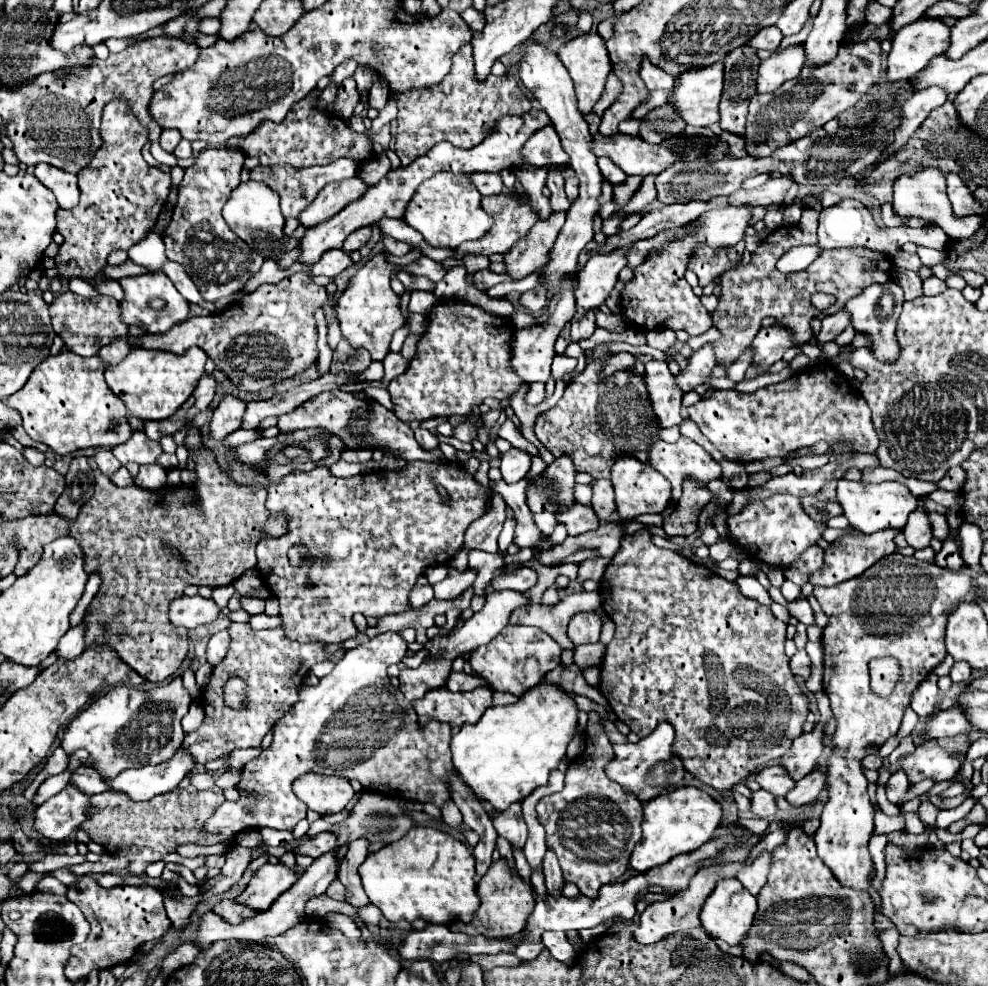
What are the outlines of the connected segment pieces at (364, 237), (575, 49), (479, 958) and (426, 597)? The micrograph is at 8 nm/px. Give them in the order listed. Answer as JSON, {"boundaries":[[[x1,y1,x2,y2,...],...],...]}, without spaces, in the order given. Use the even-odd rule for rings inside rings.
{"boundaries":[[[366,226,366,228,362,228,362,230,356,230,354,234,350,234,350,236,346,238,342,250,346,250,348,254,352,254,352,252,360,250,360,248,370,240,370,236,372,236,372,228,370,228,370,226]],[[588,32,588,34,580,34,576,38,572,38,570,42,562,44,558,48,558,58,564,62,566,70,570,72,572,80,574,80,574,88,576,88,576,98,578,98,578,110,582,114,592,112,592,106,600,100,602,92,604,92,604,84,606,78,612,70,610,58,608,58,608,50,604,46,604,40,598,36,598,32]],[[480,954,471,956,470,960,480,964,482,970,490,970,494,966,520,966,522,964,522,960,514,958,514,954]],[[416,584,410,592,410,602,412,602,412,608,420,608,424,604,428,604,430,600,434,598,434,590,430,584]]]}

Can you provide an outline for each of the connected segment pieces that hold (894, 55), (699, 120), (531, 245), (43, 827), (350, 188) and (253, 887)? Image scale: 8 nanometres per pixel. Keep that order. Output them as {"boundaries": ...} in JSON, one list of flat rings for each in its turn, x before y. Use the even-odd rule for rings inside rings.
{"boundaries":[[[920,18,918,22,904,26,892,38,892,50,890,50,888,68,886,68,886,82,912,80,914,74,918,74,918,70,926,68,926,62,930,62,930,58,942,54,942,50,946,50,948,46,950,46,950,28,936,18]],[[716,62,708,68,698,68,698,70,688,70,676,78,676,90,668,98,670,104,676,106,676,110,682,114,682,118,692,124,692,126,712,126,720,120,718,104,722,96,722,84,724,84,724,64]],[[550,214,546,220,538,220,530,234,518,242,510,252,504,254,506,274,512,280,522,280,528,274,540,270,548,262,548,254,554,248,554,242,564,226,566,214]],[[66,786,62,792,36,808,34,830,48,840,66,840,80,826,80,822,86,820,88,800,90,796,80,792,76,786]],[[354,176,350,180,332,182,332,184,322,188,318,198,314,198,314,202,300,214,298,220,306,228,316,226,320,222,326,222,334,214,338,214,338,210,342,210,350,202,358,200,366,190,368,190,368,186,358,176]],[[268,862,254,872,246,890,234,900,256,912,264,912,274,904,274,900,280,894,284,894,296,882,296,878,298,878,298,874,290,868,286,868,284,864]]]}

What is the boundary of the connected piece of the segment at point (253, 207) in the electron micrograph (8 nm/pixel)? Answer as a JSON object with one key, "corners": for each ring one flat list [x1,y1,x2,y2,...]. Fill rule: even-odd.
{"corners":[[250,180,246,184,240,184,226,202,222,214,230,230,264,258,276,260,280,254,284,254,286,240,284,240,284,218,280,212,280,198,264,182]]}

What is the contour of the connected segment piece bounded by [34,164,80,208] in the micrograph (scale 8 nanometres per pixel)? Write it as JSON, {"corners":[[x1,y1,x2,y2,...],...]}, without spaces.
{"corners":[[38,164,34,168,34,176,38,176,38,180,54,192,60,208,74,208,78,204,80,192,78,192,74,174,68,174,64,170,48,166,48,164]]}

